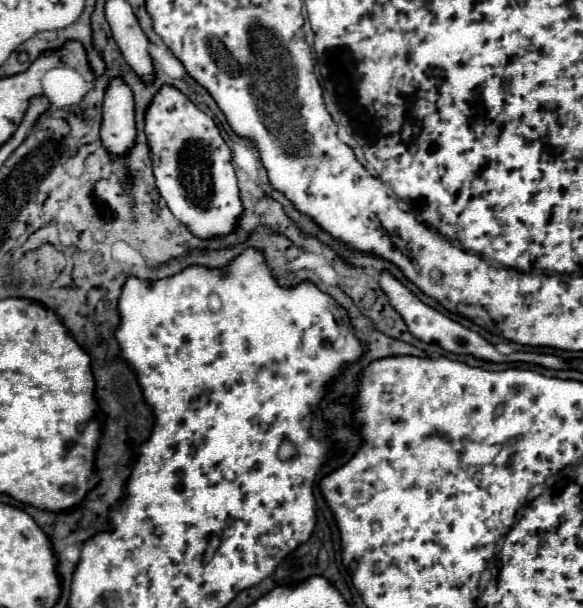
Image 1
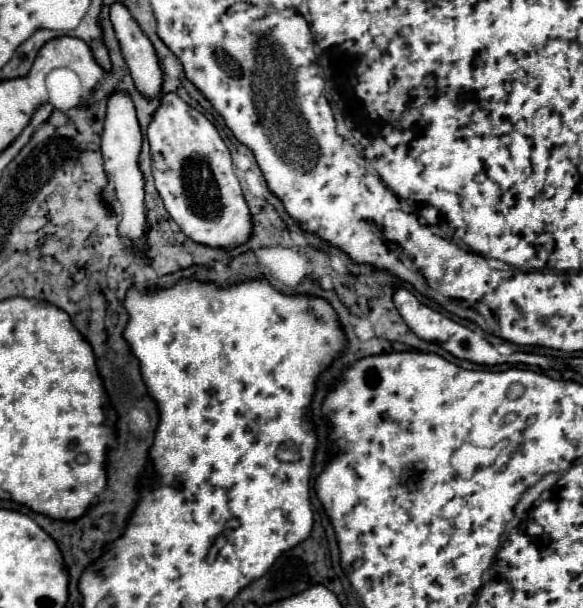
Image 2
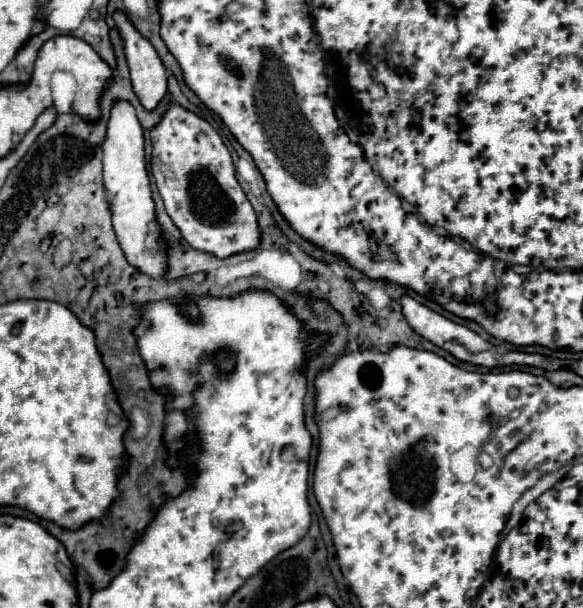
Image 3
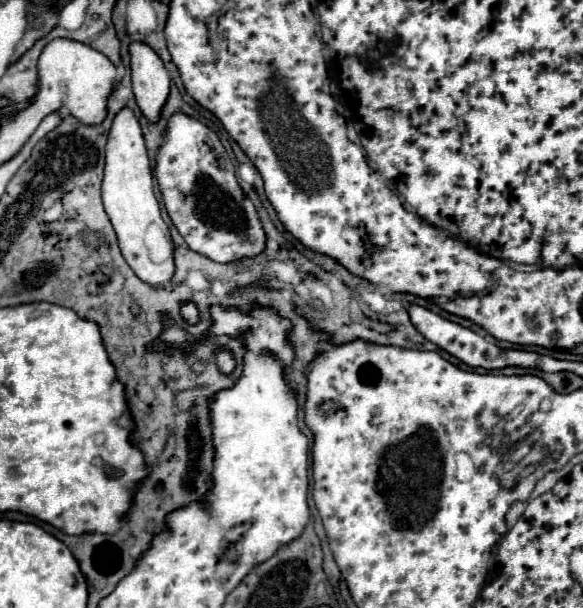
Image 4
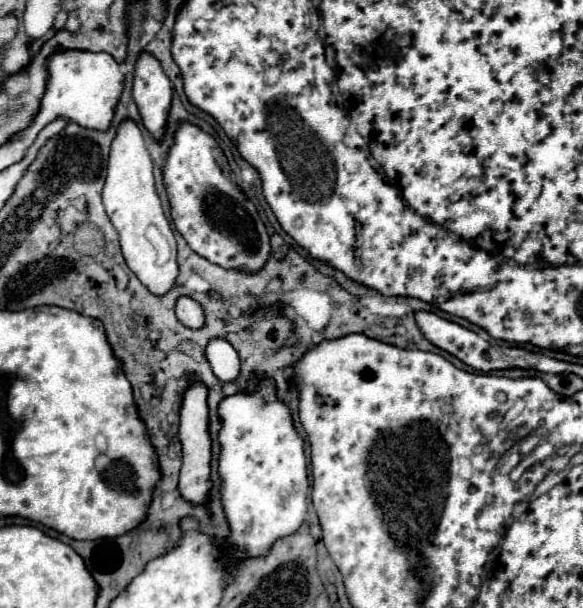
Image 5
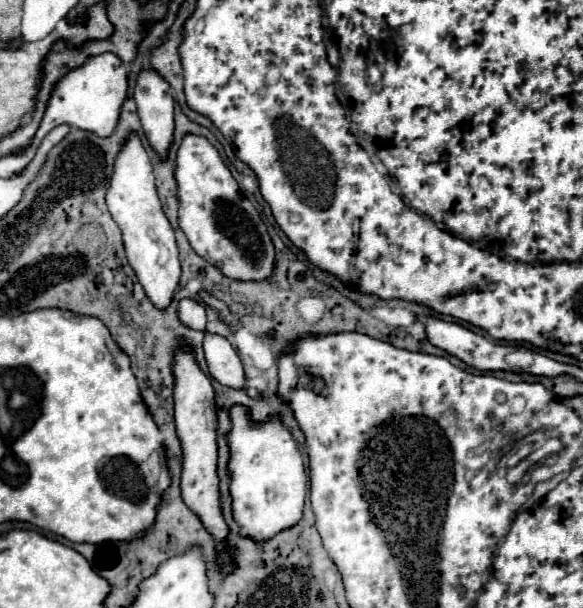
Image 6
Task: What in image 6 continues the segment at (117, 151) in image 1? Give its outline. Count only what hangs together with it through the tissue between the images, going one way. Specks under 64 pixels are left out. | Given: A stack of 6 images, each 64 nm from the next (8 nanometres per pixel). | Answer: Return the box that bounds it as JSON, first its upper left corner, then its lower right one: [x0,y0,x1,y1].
[106,132,180,308]

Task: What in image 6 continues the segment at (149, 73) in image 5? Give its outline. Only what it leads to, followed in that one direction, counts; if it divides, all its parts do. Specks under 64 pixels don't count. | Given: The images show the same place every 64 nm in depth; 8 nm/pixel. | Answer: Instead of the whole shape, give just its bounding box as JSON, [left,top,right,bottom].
[134,70,174,156]

